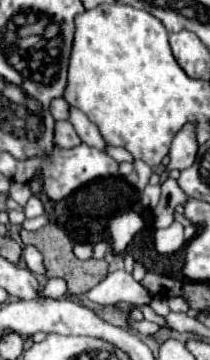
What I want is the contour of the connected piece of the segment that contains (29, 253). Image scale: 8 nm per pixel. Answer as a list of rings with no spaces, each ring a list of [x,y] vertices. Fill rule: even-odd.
[[[26,246],[24,248],[24,262],[28,266],[30,272],[34,274],[44,274],[44,266],[42,266],[42,258],[40,258],[40,252],[36,246]]]

